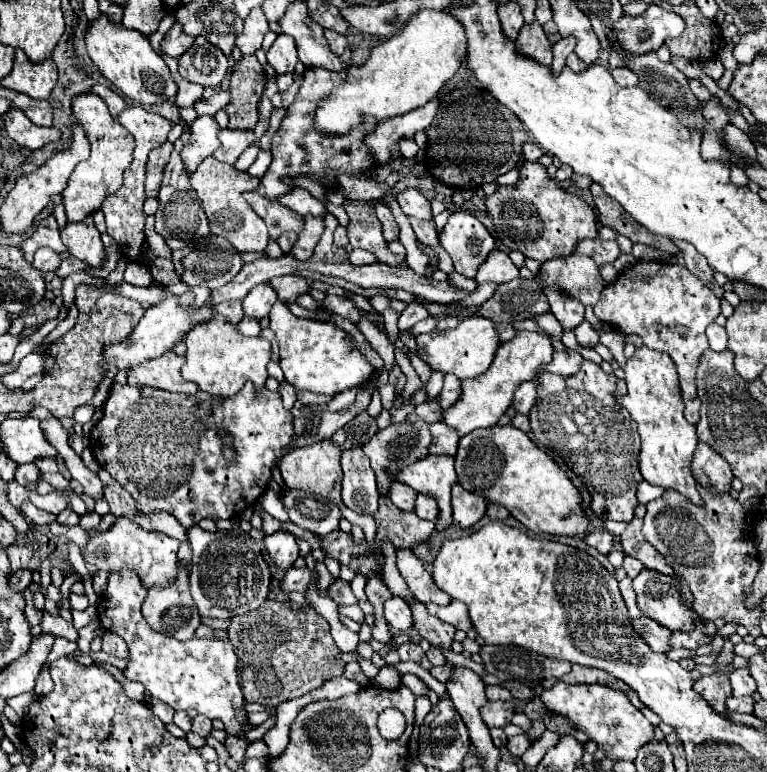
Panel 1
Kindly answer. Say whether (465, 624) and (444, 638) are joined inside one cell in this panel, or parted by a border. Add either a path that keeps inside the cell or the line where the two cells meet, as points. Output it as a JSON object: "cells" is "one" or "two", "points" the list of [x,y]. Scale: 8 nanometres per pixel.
{"cells":"two","points":[[426,605],[431,615],[441,618],[444,622],[451,624],[455,629]]}

